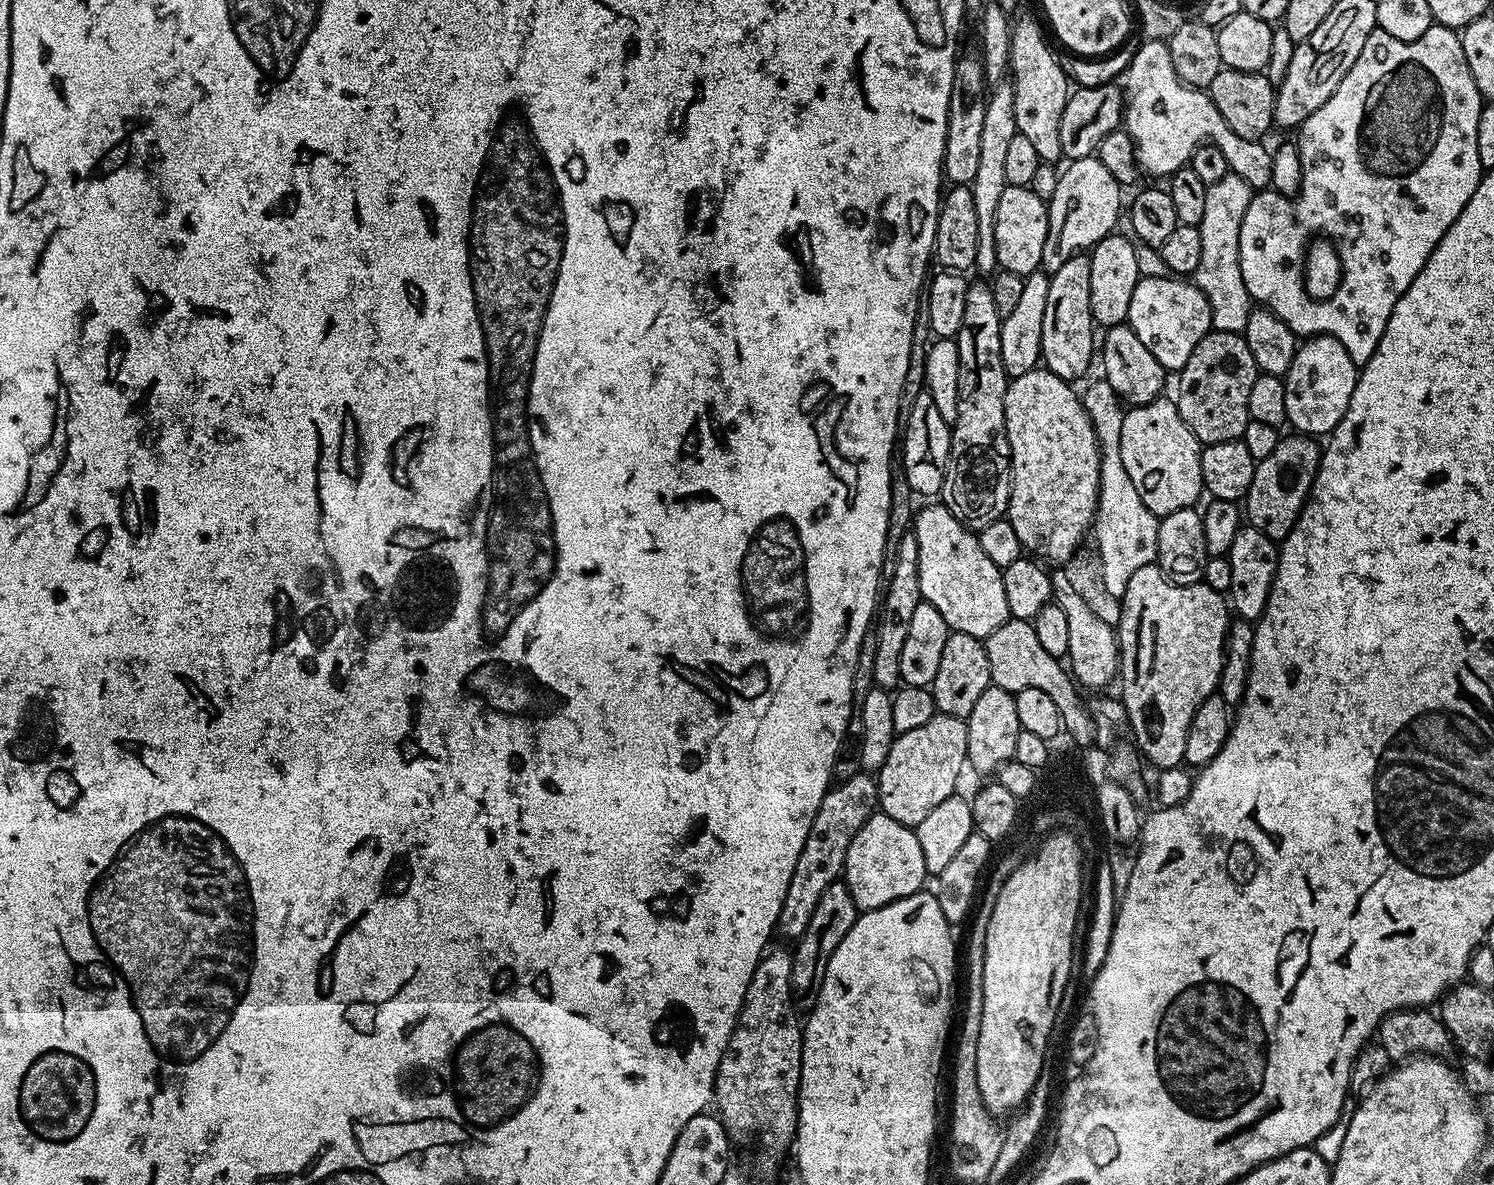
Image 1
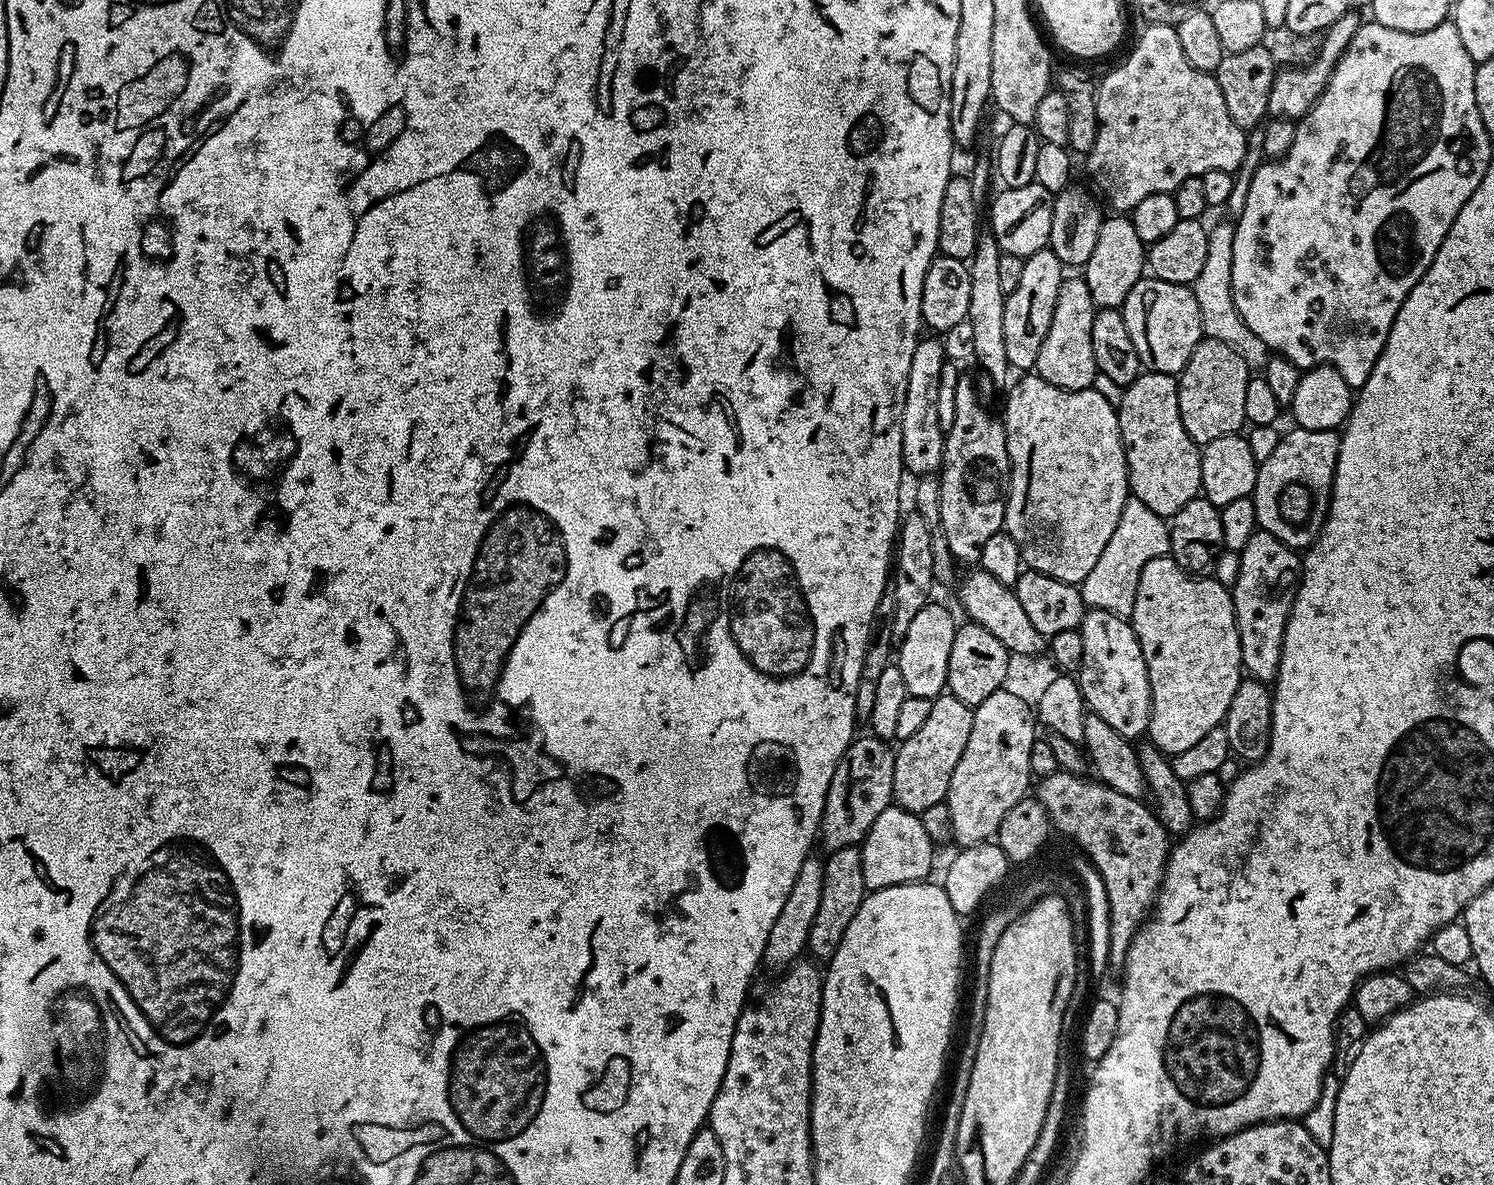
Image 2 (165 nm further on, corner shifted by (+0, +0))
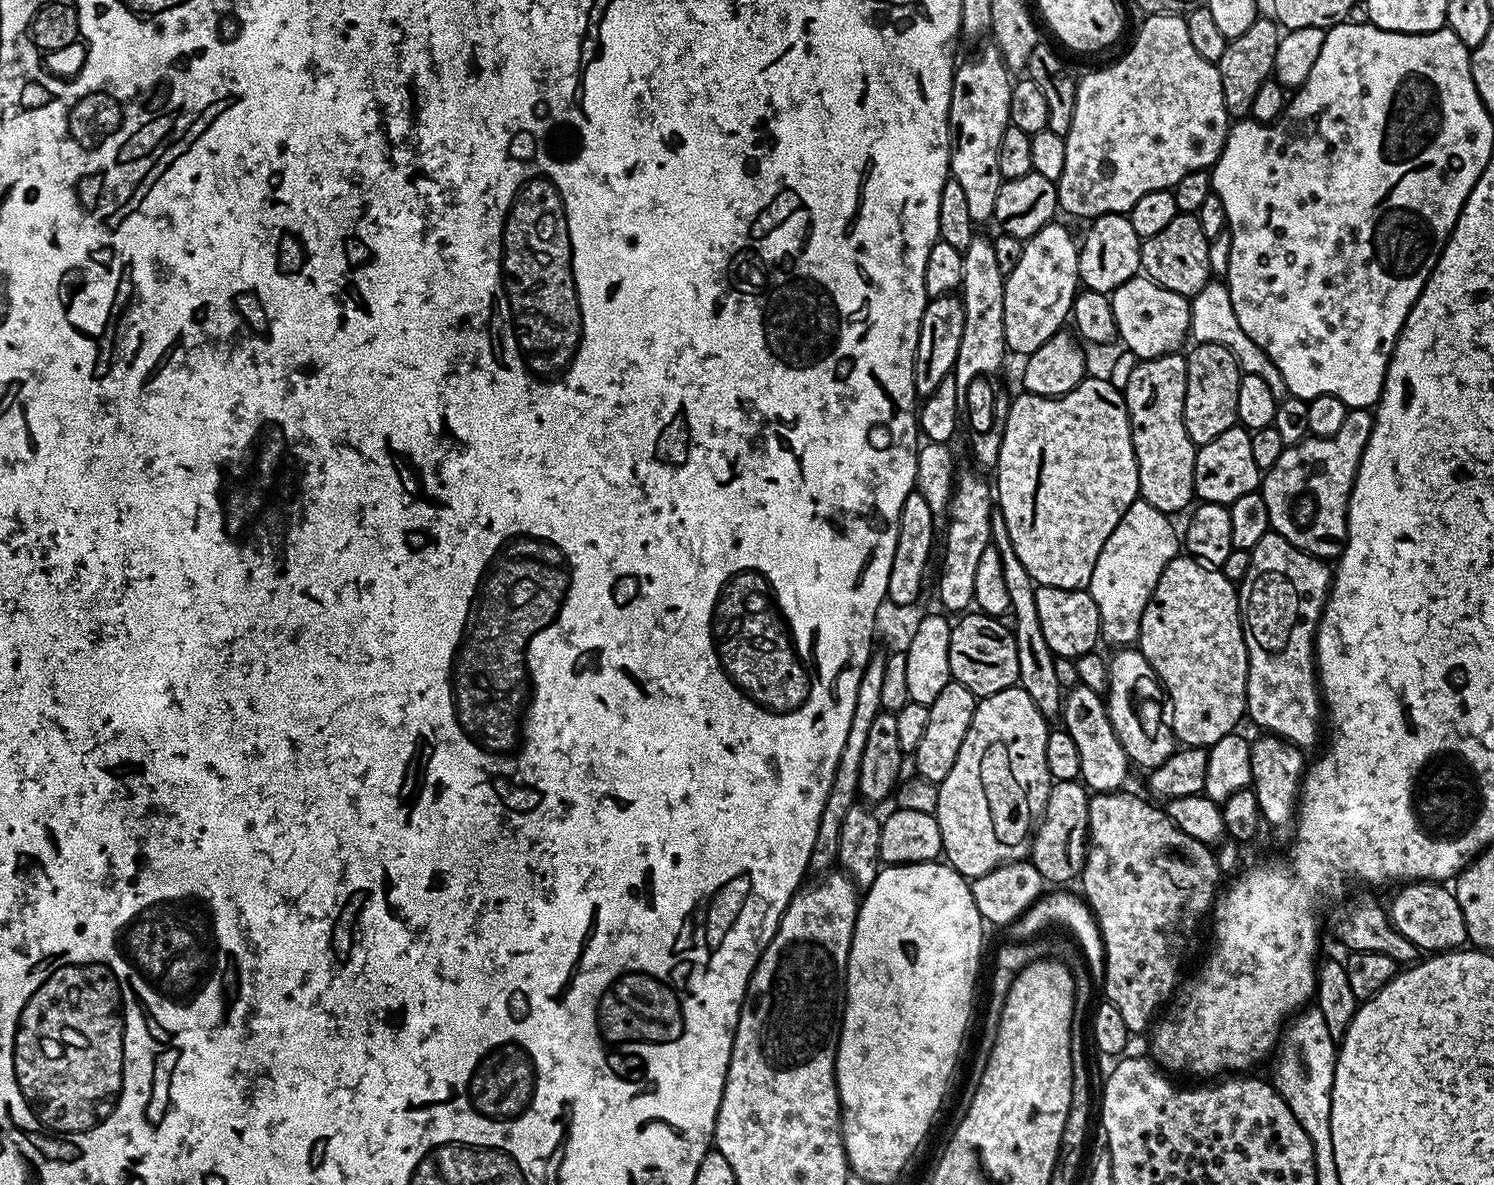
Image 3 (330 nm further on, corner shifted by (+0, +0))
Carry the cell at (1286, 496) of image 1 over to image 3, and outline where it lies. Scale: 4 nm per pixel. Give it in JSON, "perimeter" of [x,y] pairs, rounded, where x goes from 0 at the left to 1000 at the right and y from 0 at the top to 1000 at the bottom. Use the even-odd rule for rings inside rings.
{"perimeter":[[[903,344],[901,356],[898,356],[896,366],[876,367],[866,376],[859,377],[858,383],[855,383],[855,390],[853,390],[853,393],[850,393],[845,402],[845,418],[847,424],[847,431],[850,433],[851,448],[855,449],[867,462],[871,462],[878,469],[896,470],[902,456],[902,424],[906,403],[909,400],[912,380],[914,380],[914,373],[917,370],[919,354],[919,349],[915,344]]]}

